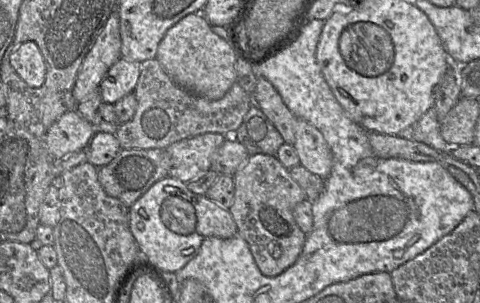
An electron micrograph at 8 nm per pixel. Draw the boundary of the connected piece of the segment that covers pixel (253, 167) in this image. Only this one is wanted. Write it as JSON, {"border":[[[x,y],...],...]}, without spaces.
{"border":[[[275,155],[249,156],[233,178],[234,200],[228,210],[237,225],[237,234],[248,243],[260,272],[277,276],[295,263],[303,249],[306,234],[297,225],[293,210],[306,199],[305,193]]]}

